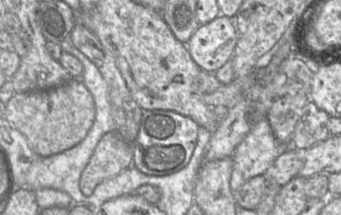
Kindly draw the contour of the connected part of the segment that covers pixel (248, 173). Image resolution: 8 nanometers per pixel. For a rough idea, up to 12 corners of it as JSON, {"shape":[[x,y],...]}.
{"shape":[[267,118],[232,154],[235,193],[263,175],[290,145],[279,142]]}

